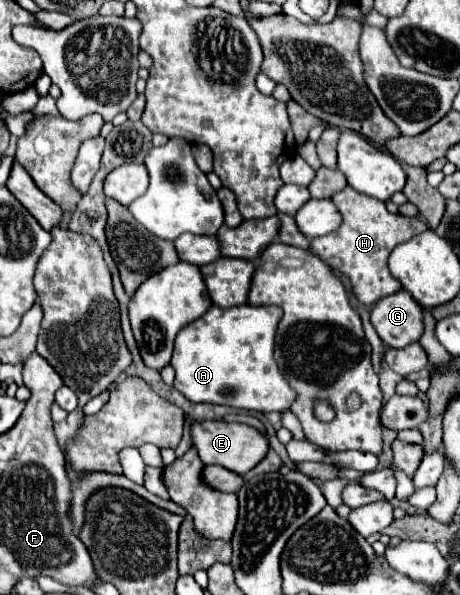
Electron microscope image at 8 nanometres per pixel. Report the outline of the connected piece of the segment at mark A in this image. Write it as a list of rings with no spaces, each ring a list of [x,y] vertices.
[[[212,306],[202,318],[190,322],[176,336],[172,356],[172,368],[176,370],[174,388],[190,402],[258,412],[280,412],[290,408],[294,394],[274,360],[274,334],[280,314],[282,310],[278,306]]]

